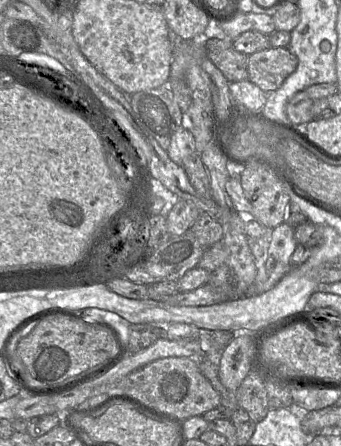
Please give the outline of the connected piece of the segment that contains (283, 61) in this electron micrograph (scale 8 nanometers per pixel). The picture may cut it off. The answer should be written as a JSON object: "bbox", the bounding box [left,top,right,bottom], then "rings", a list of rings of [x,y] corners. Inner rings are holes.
{"bbox":[248,47,298,93],"rings":[[[269,47],[248,55],[248,80],[265,93],[277,90],[298,65],[287,47]]]}

